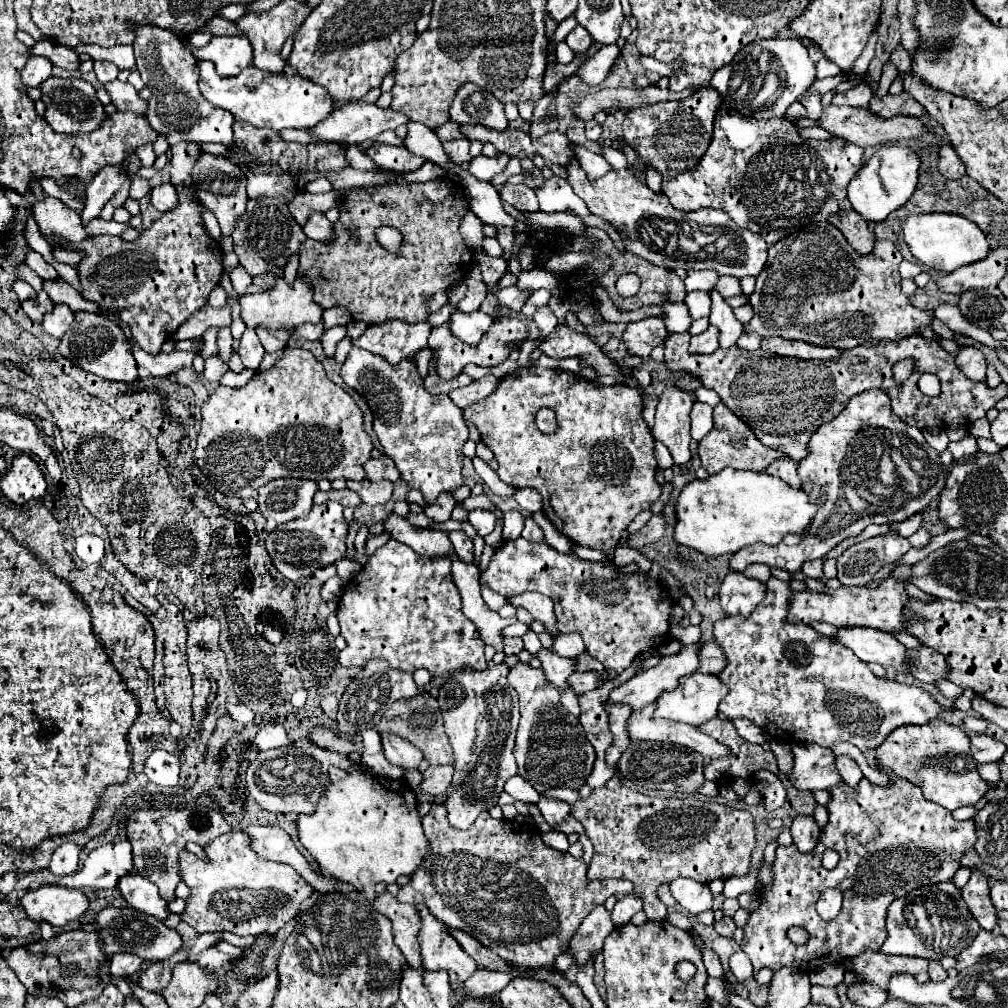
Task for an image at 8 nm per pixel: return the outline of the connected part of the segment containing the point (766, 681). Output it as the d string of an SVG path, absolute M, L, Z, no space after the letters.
M771 576L767 582L765 602L757 606L757 612L753 612L749 618L723 618L713 626L715 642L727 660L725 668L717 676L729 688L729 694L719 704L719 712L723 712L729 720L747 718L759 724L759 728L763 728L769 736L785 744L815 742L819 746L831 748L837 742L849 742L859 750L867 750L877 748L877 744L881 744L893 728L903 724L927 724L945 712L955 712L955 708L943 708L921 686L899 684L895 680L875 676L849 648L823 636L811 626L789 624L785 620L789 592L791 588L787 582Z

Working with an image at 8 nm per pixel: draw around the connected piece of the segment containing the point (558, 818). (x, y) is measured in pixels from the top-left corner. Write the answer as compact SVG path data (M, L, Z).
M541 798L537 806L539 806L539 812L543 814L543 818L547 820L549 826L557 826L571 816L571 806L567 802L561 802L561 800Z

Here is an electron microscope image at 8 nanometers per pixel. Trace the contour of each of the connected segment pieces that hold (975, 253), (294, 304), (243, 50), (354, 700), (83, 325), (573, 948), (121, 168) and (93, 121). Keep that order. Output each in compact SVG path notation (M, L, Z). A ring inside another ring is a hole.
M911 214L903 226L905 244L911 254L925 266L939 272L953 272L959 266L983 260L989 254L989 244L985 234L971 222L957 214Z
M297 274L293 286L285 282L283 276L275 278L275 284L271 292L257 292L257 294L245 294L239 298L241 302L241 318L249 328L257 328L259 324L269 330L281 330L285 326L297 326L301 322L313 322L317 324L321 320L323 308L315 304L313 300L313 282L305 274Z
M213 36L205 48L193 50L197 60L211 60L221 76L237 76L253 64L253 48L247 36Z
M385 660L369 662L365 666L365 670L361 670L359 678L355 678L351 682L351 686L347 686L345 694L341 696L337 718L335 718L335 722L337 722L337 730L335 732L339 732L339 734L345 734L345 732L361 734L363 730L377 726L381 716L387 712L387 708L395 700L411 698L411 696L417 696L417 694L419 694L419 688L413 682L411 674L395 672L393 668L389 668L389 664L385 664Z
M75 312L75 322L61 338L59 354L69 358L75 366L95 376L101 376L105 380L115 380L125 384L133 384L137 380L137 362L129 352L125 334L117 324L113 324L105 316L99 316L93 312Z
M605 906L593 908L593 912L581 922L581 928L569 940L569 952L575 958L575 966L585 966L603 950L603 940L613 932L613 922Z
M125 162L115 164L115 166L105 166L101 168L91 184L87 186L87 198L85 198L85 208L81 212L81 222L87 224L91 218L97 218L103 210L103 206L107 204L107 200L121 188L121 184L127 178L127 170L125 170Z
M47 78L41 84L41 92L43 92L43 102L47 106L45 112L45 120L47 124L55 130L55 132L63 132L63 134L85 134L85 132L93 132L97 128L101 128L103 120L107 118L103 104L99 102L95 88L85 82L85 80L75 80L75 78Z

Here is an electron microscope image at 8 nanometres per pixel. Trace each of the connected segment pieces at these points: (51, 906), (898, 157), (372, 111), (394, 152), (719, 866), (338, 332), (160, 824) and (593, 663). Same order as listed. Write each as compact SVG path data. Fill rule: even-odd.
M41 886L25 892L19 902L29 920L37 924L49 922L51 926L65 926L79 918L89 906L89 900L81 890L65 886Z
M899 144L881 146L871 156L871 160L857 172L857 176L849 182L847 198L867 222L881 222L911 198L917 186L919 168L921 168L921 156L915 150Z
M359 102L359 104L349 104L349 106L339 106L335 108L325 120L321 120L317 126L307 128L307 132L313 138L319 138L323 142L337 142L341 146L345 144L363 144L367 140L373 140L373 136L379 136L385 130L395 130L401 124L407 124L409 118L401 112L393 112L391 108L383 110L377 104L367 104L367 102Z
M381 142L371 144L369 150L367 150L367 156L377 166L391 168L391 170L397 170L397 172L417 170L425 162L425 158L409 154L403 146L391 146L391 144L381 144Z
M597 788L589 798L573 804L573 816L583 824L589 840L595 846L595 856L589 864L587 880L621 878L635 886L635 894L643 900L643 912L647 920L663 922L667 906L659 900L657 890L661 884L669 884L675 878L693 878L709 884L713 880L727 880L731 876L745 876L751 866L751 852L755 850L755 818L747 810L731 808L713 800L697 798L653 798L639 794L631 788Z
M335 326L325 331L320 341L327 357L334 357L337 343L346 336L347 330L345 326Z
M191 806L181 810L171 808L137 810L131 814L127 822L127 836L133 846L133 864L137 868L137 874L157 884L161 896L167 902L175 900L175 886L181 882L179 854L187 850L187 844L195 842L199 846L207 846L225 832L231 832L231 824L219 812L209 810L205 806Z
M587 652L581 654L581 656L577 658L577 662L579 662L577 672L585 672L585 670L597 670L597 672L603 672L603 664L601 664L599 660L595 660L593 656L589 656Z

